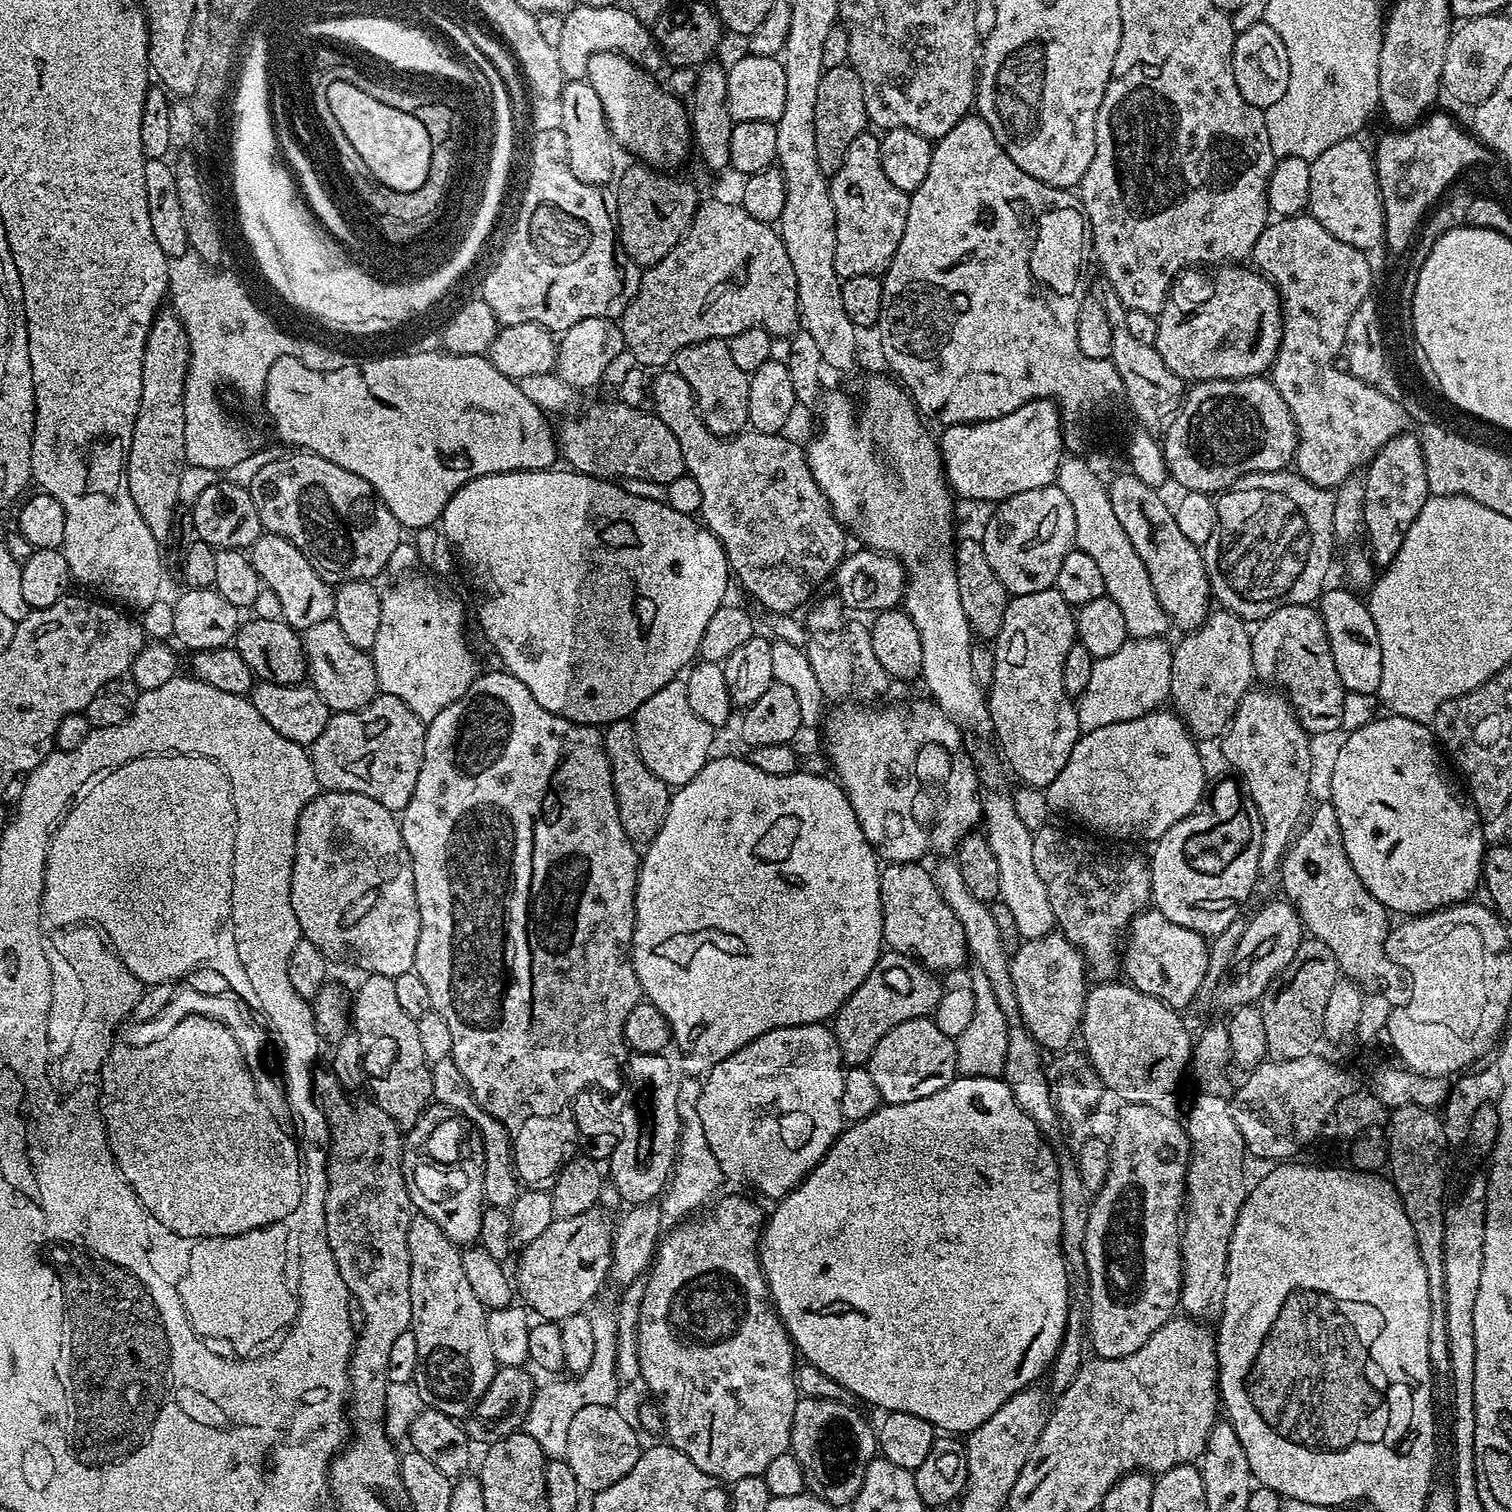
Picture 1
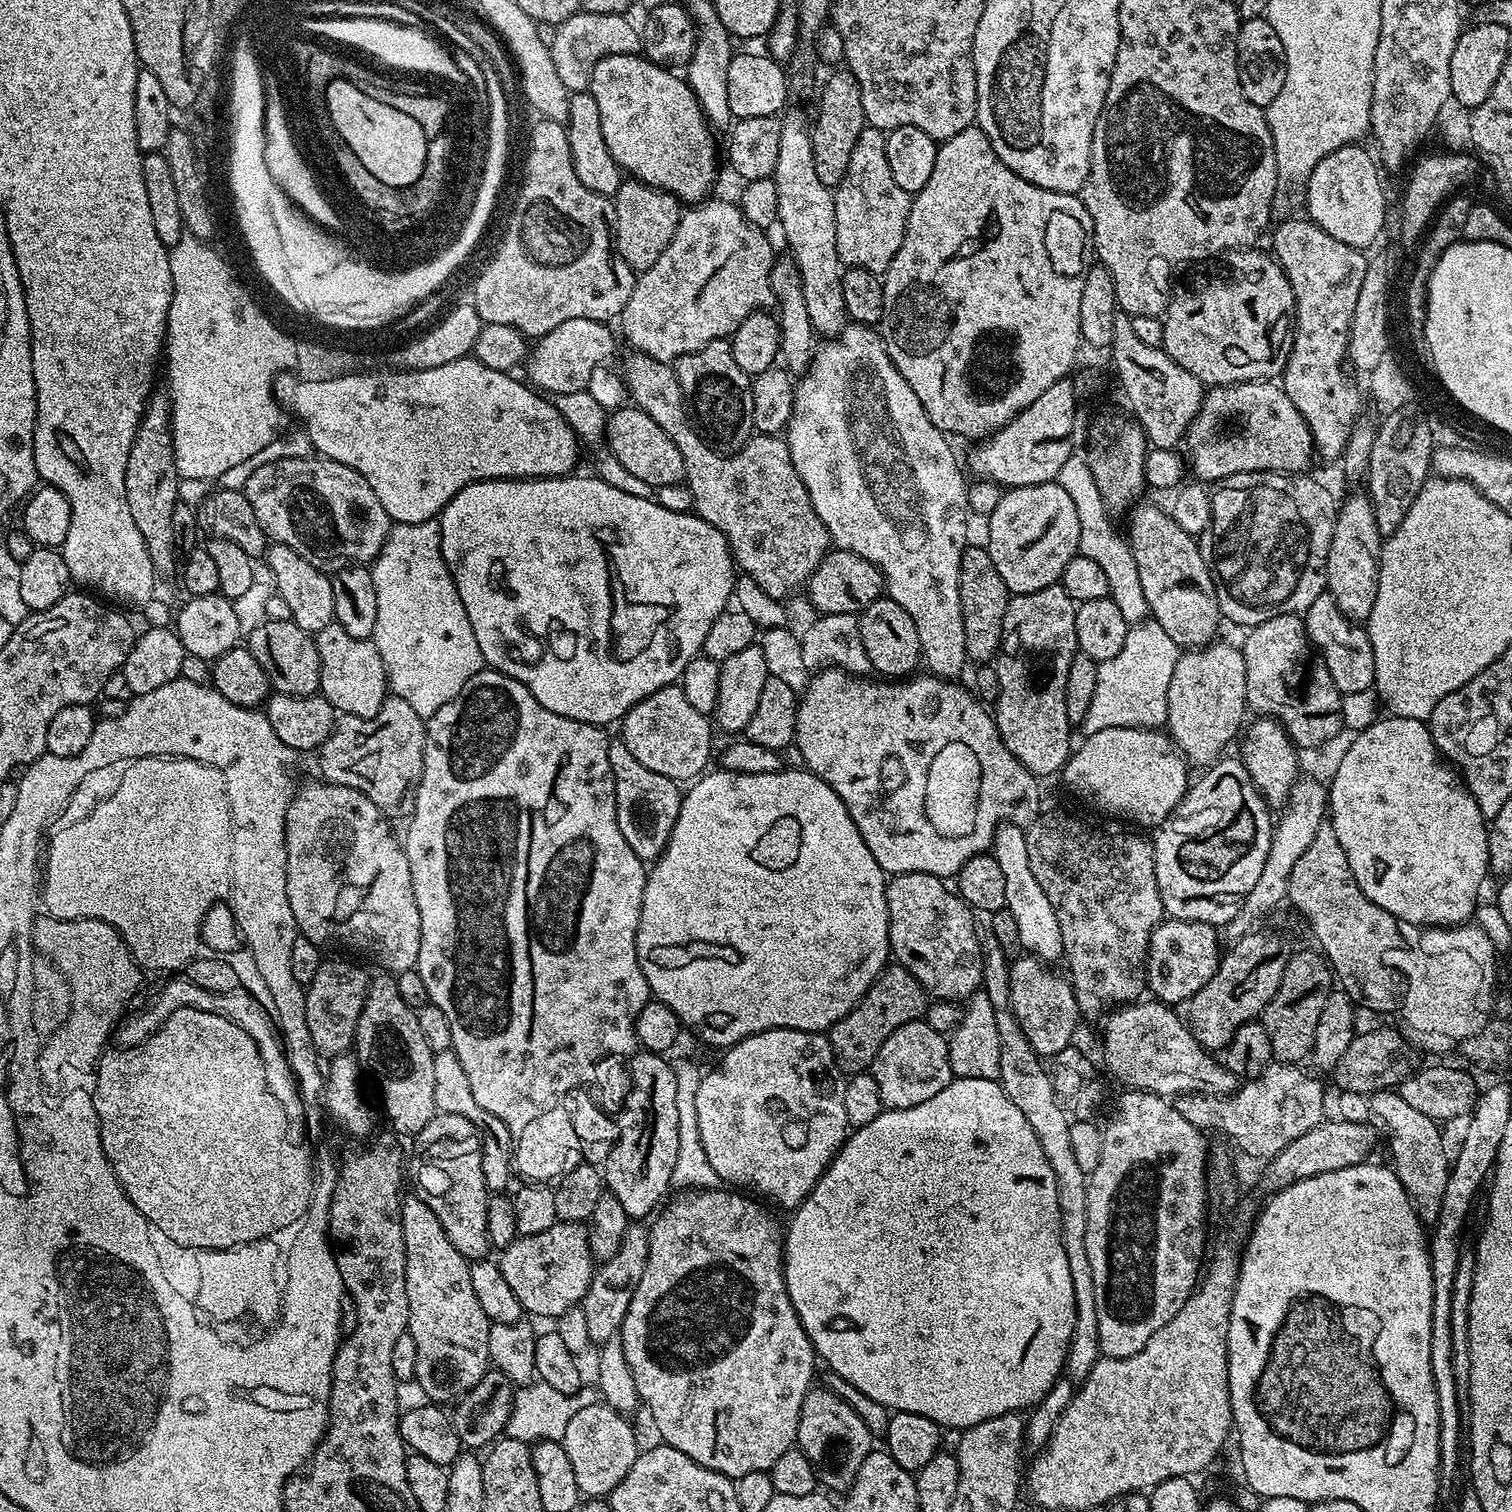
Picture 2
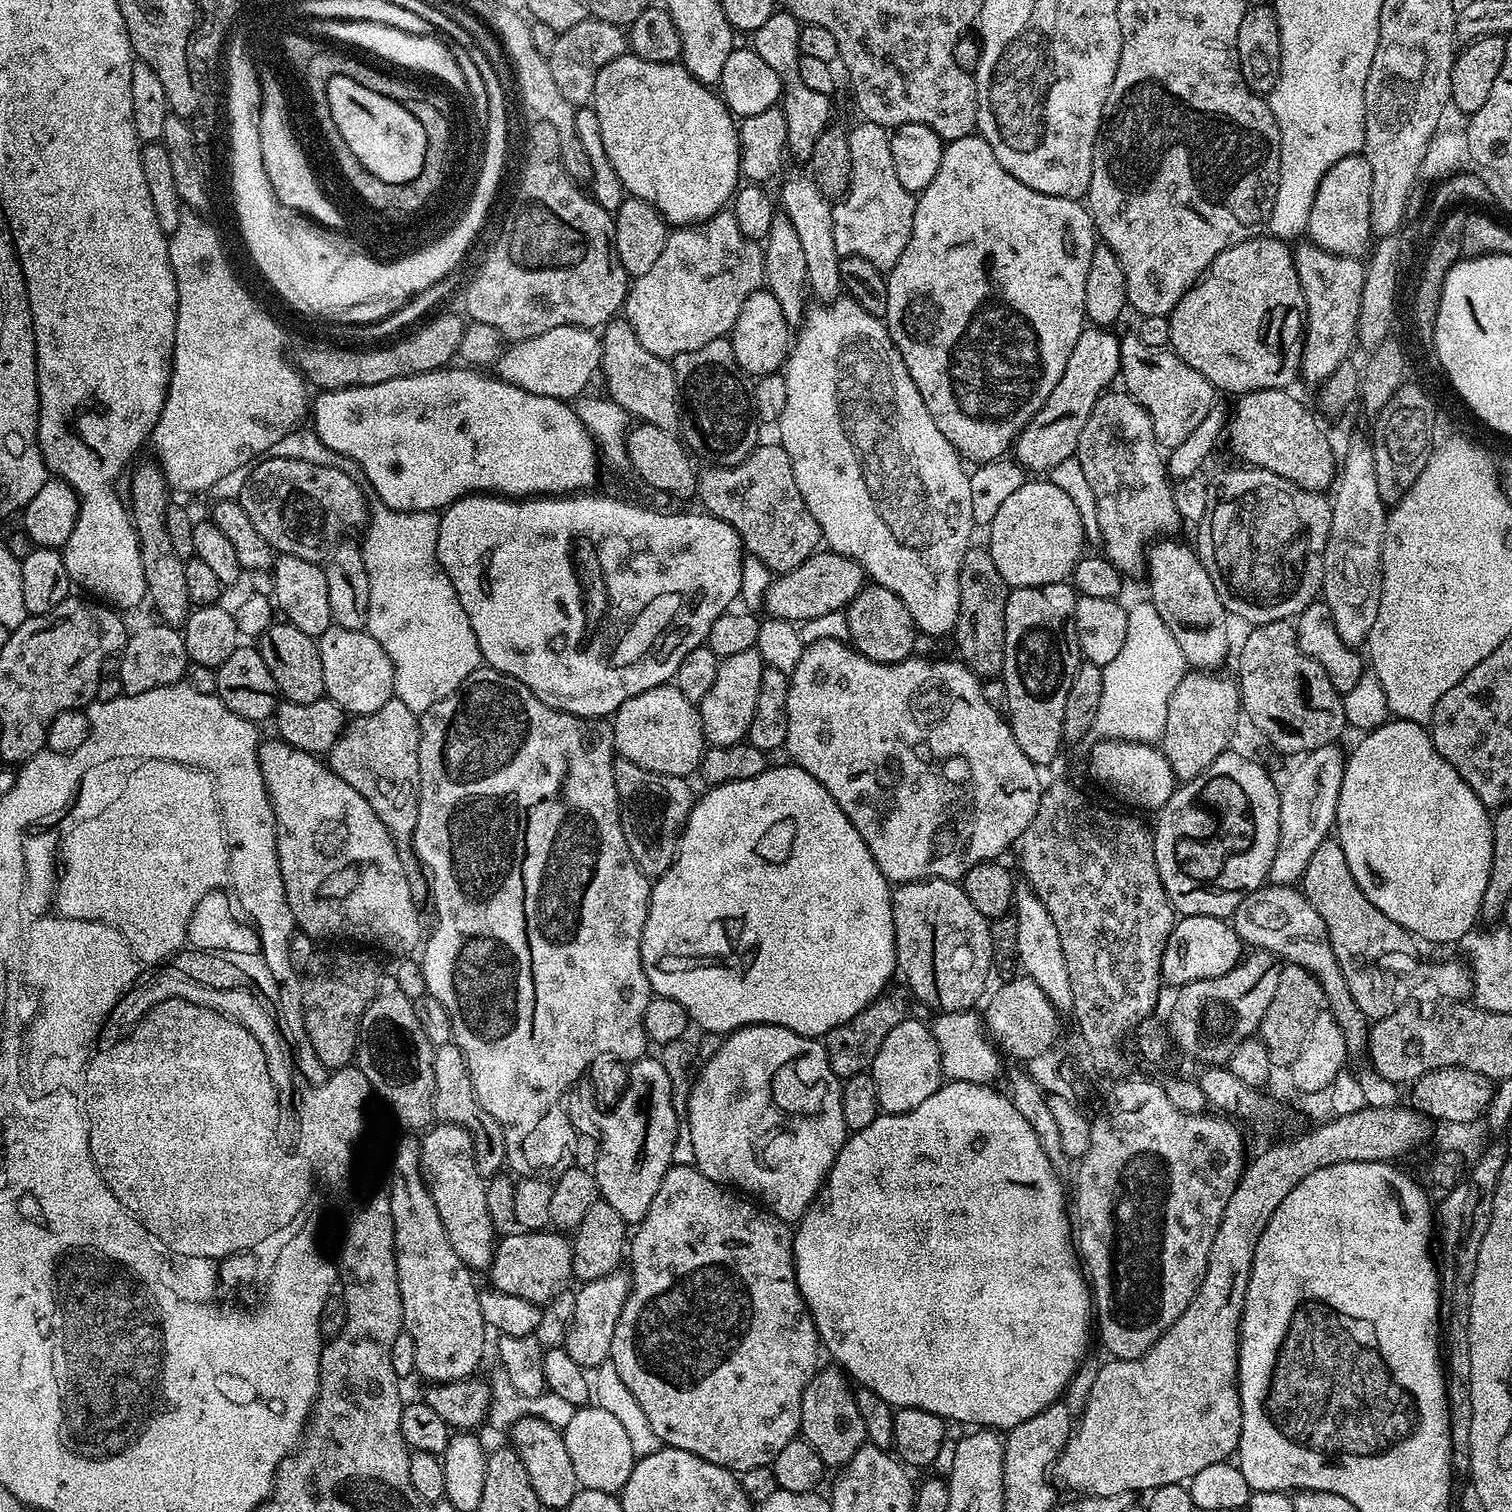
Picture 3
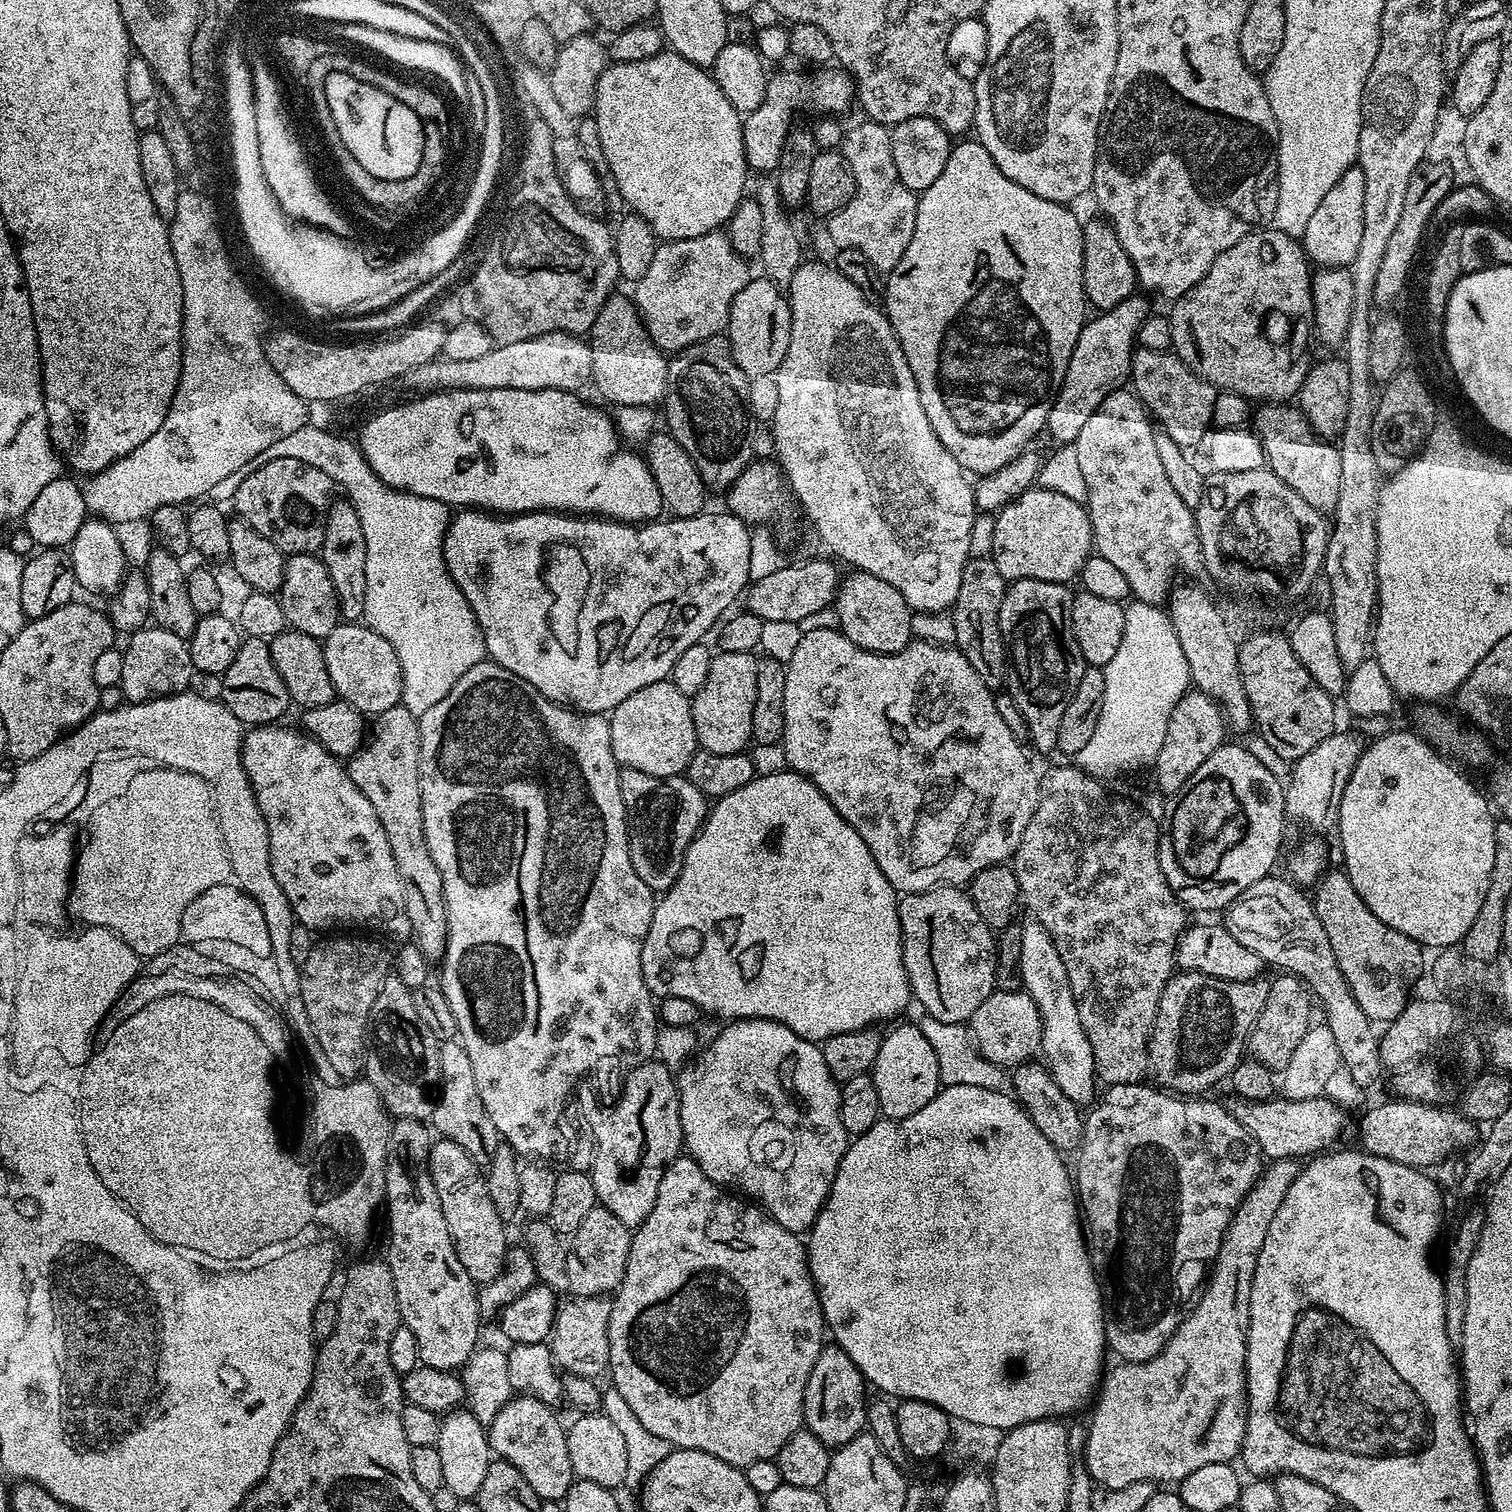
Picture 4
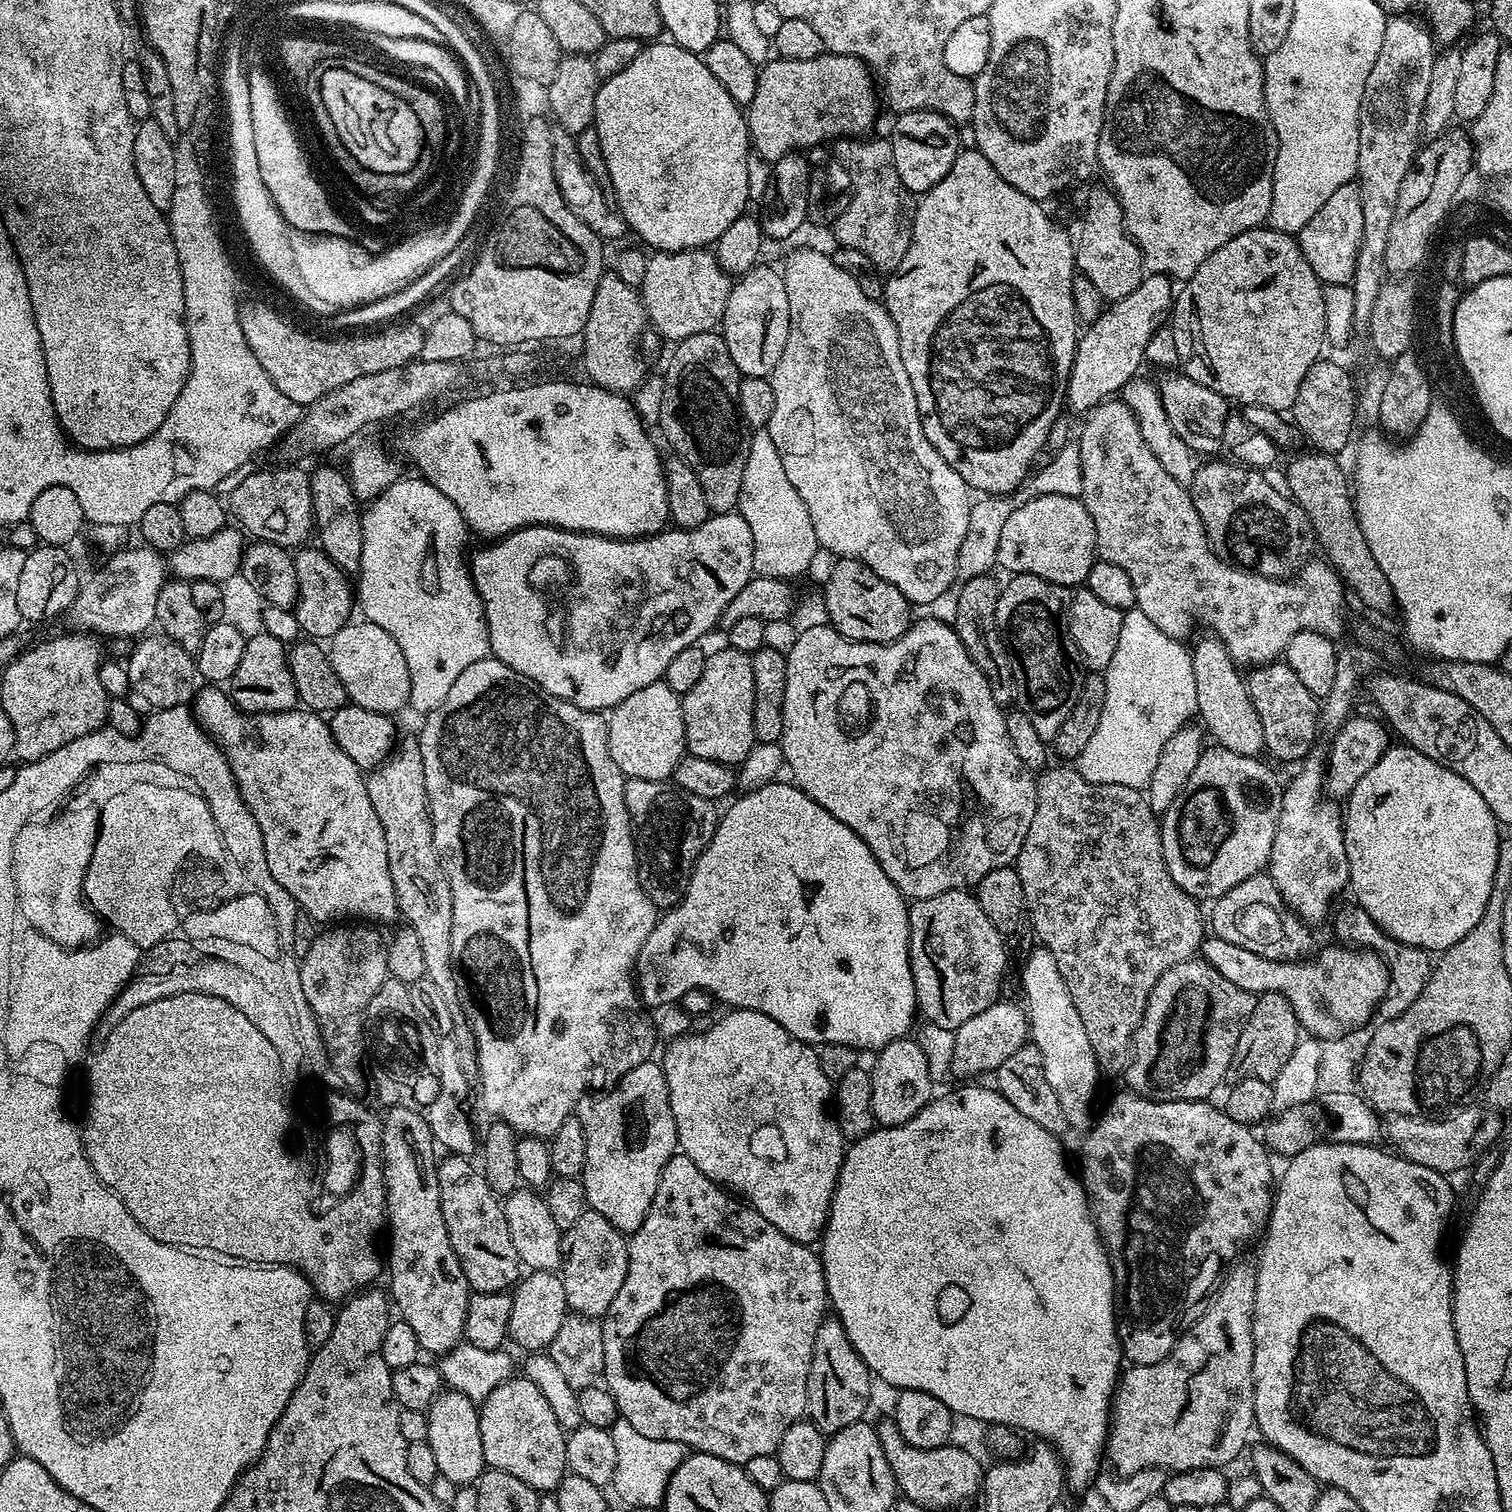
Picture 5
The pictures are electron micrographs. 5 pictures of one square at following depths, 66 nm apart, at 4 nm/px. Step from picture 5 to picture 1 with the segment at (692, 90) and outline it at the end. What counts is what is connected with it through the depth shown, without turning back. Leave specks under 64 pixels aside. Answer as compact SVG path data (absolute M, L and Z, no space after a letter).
M596 52L590 58L586 77L588 84L598 90L602 110L606 114L612 139L628 152L633 152L646 165L660 170L672 170L688 156L693 147L694 135L690 112L677 93L669 90L645 72L635 59L618 52Z

